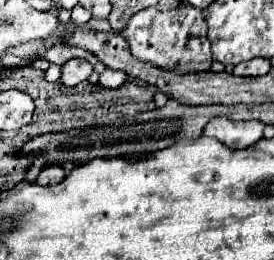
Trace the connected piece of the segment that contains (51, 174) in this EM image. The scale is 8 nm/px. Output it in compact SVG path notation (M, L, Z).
M49 166L39 172L35 182L41 186L55 186L55 184L63 182L63 178L65 178L65 170L61 170L61 166Z

